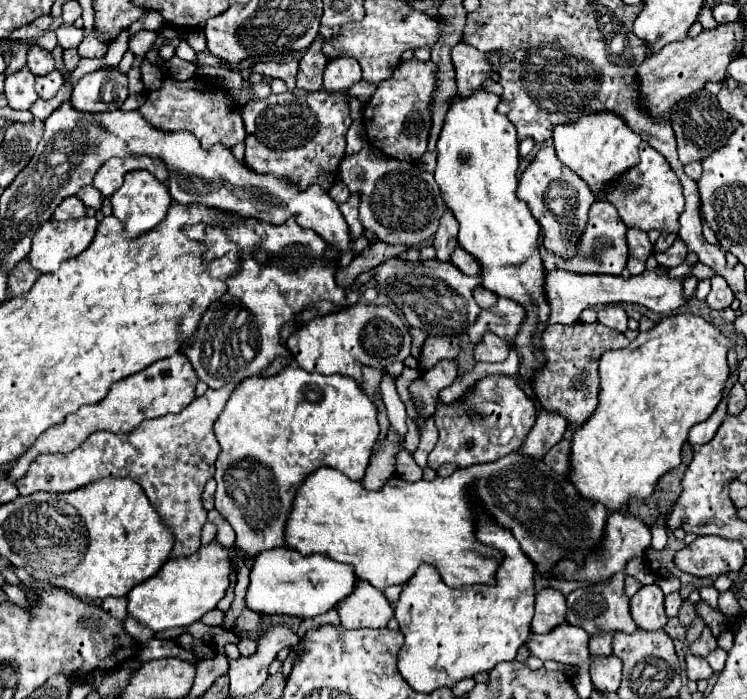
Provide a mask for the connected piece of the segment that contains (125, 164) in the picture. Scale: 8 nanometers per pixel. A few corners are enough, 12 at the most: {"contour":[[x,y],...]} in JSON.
{"contour":[[148,156],[112,158],[92,184],[104,196],[122,186],[124,174],[148,170],[166,182],[164,164]]}

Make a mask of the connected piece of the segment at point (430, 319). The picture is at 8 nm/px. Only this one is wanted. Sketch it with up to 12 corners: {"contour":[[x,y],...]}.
{"contour":[[386,260],[378,290],[408,324],[460,336],[478,276],[454,264]]}

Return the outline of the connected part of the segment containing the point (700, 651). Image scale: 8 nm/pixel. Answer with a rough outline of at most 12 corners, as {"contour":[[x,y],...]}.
{"contour":[[710,628],[688,648],[694,656],[706,658],[718,648]]}

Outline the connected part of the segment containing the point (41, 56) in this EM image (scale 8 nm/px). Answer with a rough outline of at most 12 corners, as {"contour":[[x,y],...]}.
{"contour":[[30,46],[28,68],[44,76],[54,70],[54,58],[40,46]]}

